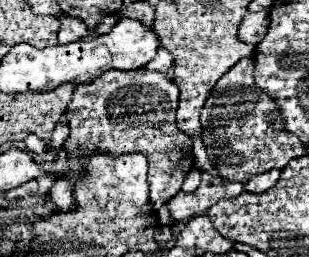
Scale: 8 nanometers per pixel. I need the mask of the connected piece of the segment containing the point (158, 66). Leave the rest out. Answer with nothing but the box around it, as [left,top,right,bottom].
[145,47,173,73]

